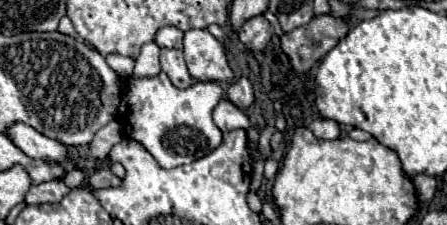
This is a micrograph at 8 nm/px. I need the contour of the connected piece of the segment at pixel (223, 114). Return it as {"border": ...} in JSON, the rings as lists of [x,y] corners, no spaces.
{"border":[[[221,100],[217,104],[217,108],[213,110],[213,120],[215,120],[217,128],[223,134],[227,134],[231,130],[237,130],[237,128],[247,130],[249,124],[251,124],[249,122],[249,116],[243,110],[239,110],[237,106],[233,106],[229,100]]]}

